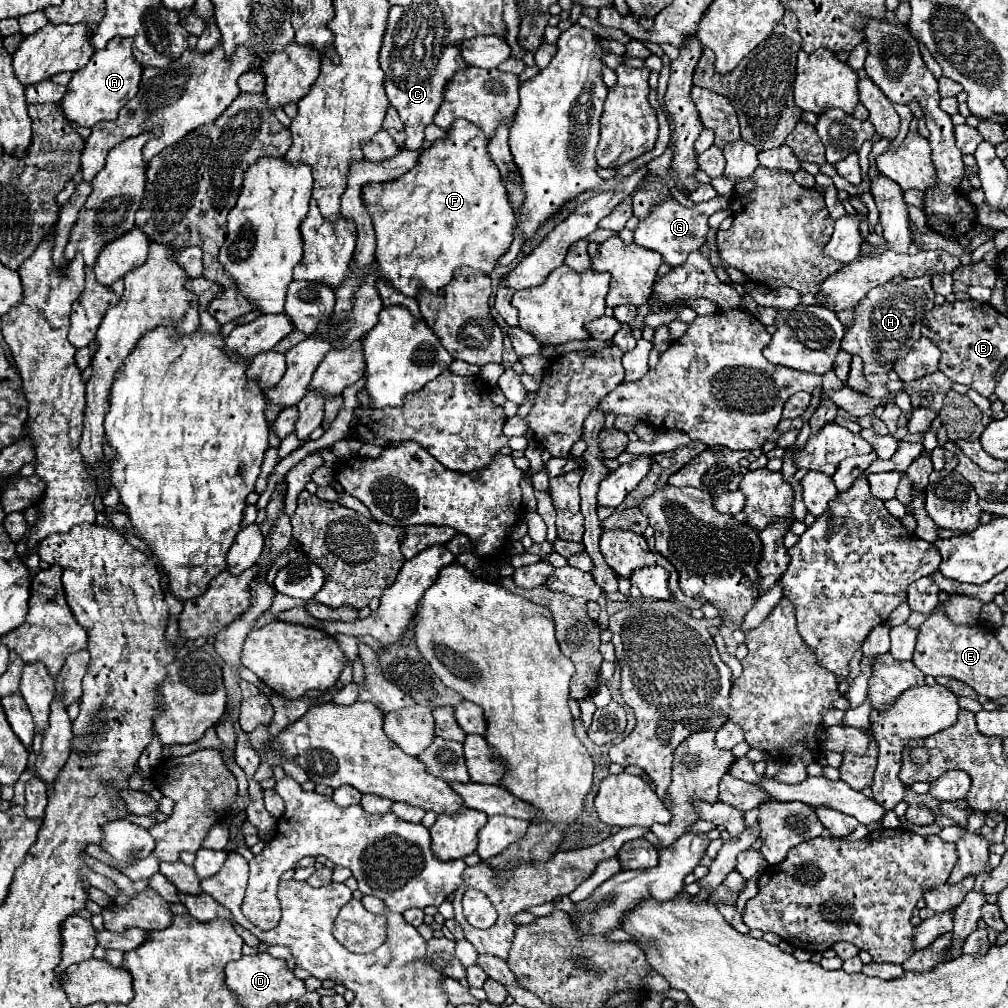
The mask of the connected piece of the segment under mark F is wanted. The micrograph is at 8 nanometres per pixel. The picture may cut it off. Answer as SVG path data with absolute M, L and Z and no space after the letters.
M454 121L452 129L446 131L446 137L424 149L418 163L408 173L388 183L364 185L362 199L376 231L376 261L380 265L380 277L400 293L410 297L416 297L420 289L440 293L440 287L446 287L452 281L454 269L472 267L490 273L496 261L508 251L516 213L508 201L500 171L488 157L486 145L488 139L480 129L476 129L476 125L470 121Z

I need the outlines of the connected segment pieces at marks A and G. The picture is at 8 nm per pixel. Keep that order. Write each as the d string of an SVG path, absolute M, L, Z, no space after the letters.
M114 37L108 41L106 49L96 51L88 65L74 73L68 83L68 93L60 101L66 117L82 127L92 127L98 121L114 121L118 111L138 93L142 77L142 65L132 57L132 41L124 37Z
M668 197L664 203L658 203L650 209L650 215L642 219L634 231L634 243L642 245L646 249L658 251L662 255L664 263L670 263L672 267L682 265L690 251L700 249L706 243L708 233L708 217L718 209L728 209L730 199L728 197L716 197L708 203L696 203L694 207L680 205L674 197Z

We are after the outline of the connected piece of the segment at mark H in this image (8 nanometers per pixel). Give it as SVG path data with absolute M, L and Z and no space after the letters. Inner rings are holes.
M930 277L906 279L902 285L888 281L872 289L854 309L854 319L842 337L842 349L862 357L864 375L892 371L894 363L908 353L914 341L920 339L920 327L926 313L934 307L934 291Z

